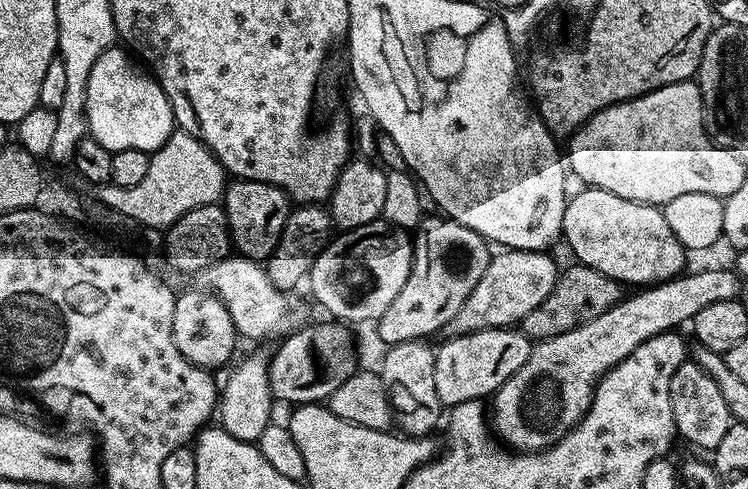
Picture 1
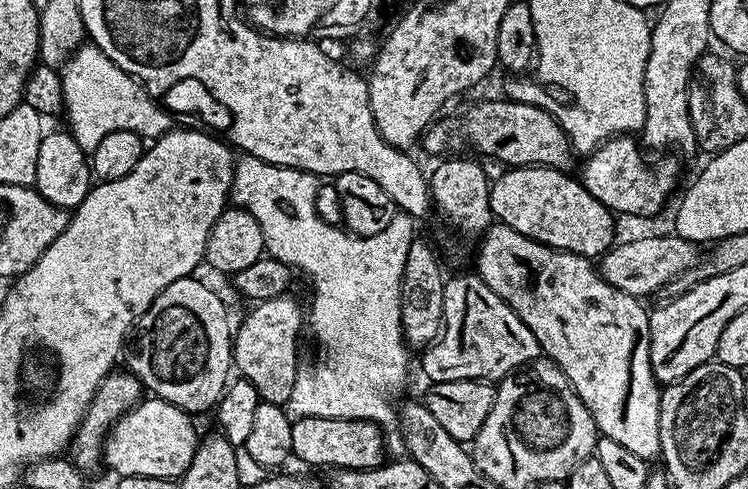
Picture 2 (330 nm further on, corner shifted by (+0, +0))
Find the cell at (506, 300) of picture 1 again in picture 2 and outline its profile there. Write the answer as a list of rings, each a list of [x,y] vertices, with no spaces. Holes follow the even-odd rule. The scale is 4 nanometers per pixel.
[[[675,234],[669,236],[640,236],[637,240],[628,240],[625,244],[613,243],[612,247],[599,257],[598,271],[602,279],[610,282],[622,294],[630,294],[637,298],[645,298],[651,292],[667,289],[674,278],[678,278],[686,270],[695,268],[697,245],[691,240]]]

